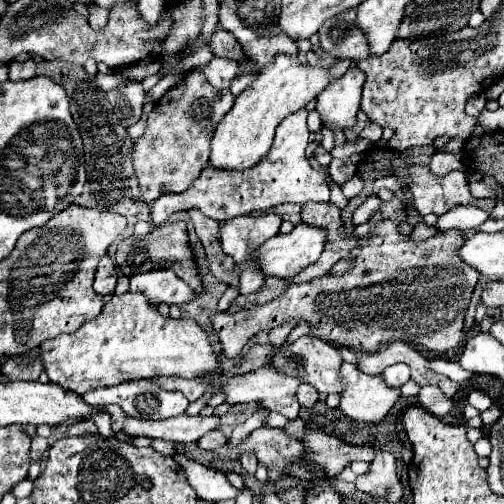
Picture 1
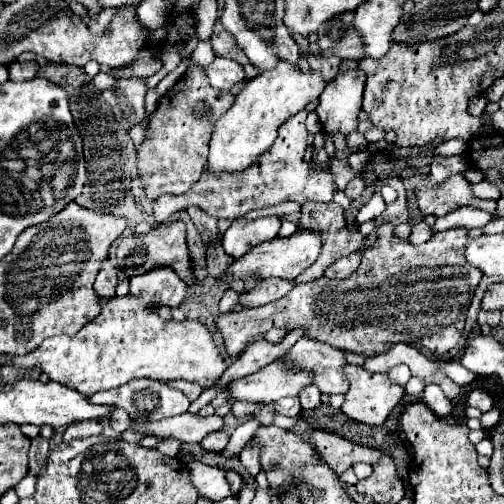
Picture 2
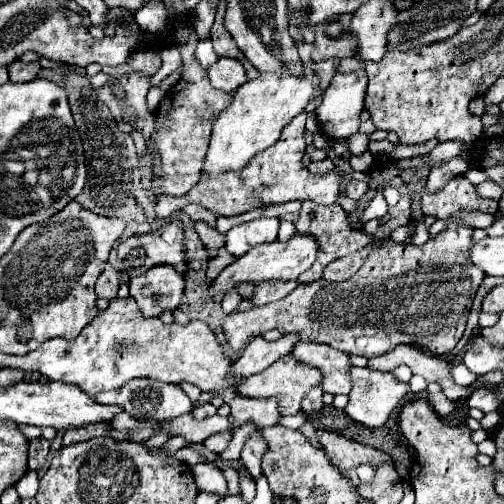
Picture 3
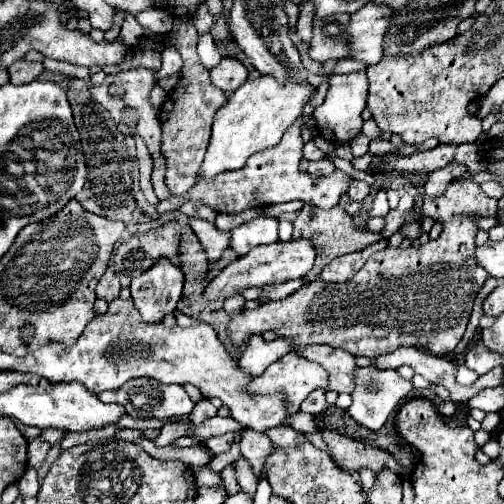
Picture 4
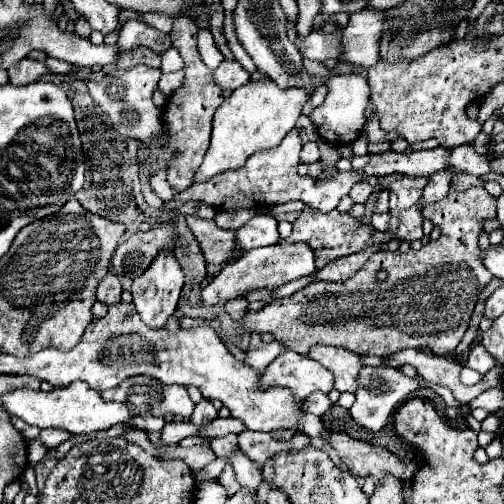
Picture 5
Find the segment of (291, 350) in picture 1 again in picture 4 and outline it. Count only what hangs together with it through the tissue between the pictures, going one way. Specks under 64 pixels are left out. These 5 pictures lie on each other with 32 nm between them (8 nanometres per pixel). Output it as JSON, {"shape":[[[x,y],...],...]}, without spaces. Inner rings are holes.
{"shape":[[[310,344],[304,348],[296,348],[298,356],[320,364],[328,372],[328,390],[330,392],[352,392],[354,390],[354,356],[324,344]]]}

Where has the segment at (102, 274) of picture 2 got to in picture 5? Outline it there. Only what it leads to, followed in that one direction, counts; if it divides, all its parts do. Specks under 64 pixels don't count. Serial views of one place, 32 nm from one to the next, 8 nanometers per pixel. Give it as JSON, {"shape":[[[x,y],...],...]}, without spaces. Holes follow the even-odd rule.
{"shape":[[[108,272],[98,284],[98,300],[104,304],[114,304],[114,302],[120,302],[120,294],[122,294],[122,286],[116,274]]]}

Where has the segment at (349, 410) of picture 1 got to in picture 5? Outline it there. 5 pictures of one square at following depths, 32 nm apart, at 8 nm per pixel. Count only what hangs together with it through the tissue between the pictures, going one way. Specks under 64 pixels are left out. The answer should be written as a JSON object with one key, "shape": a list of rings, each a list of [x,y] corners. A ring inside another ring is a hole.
{"shape":[[[372,366],[362,368],[360,376],[358,376],[358,390],[354,392],[356,394],[356,402],[350,408],[350,416],[360,426],[364,426],[364,428],[368,428],[372,432],[378,432],[388,422],[388,416],[392,414],[392,410],[402,400],[406,400],[416,388],[418,388],[416,380],[414,378],[406,378],[396,368],[380,368],[380,366],[378,368],[372,368]]]}

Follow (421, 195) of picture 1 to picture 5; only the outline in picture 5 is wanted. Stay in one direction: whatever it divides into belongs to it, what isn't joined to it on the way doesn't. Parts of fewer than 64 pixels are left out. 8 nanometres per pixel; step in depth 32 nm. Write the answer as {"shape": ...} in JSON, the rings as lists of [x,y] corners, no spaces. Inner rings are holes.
{"shape":[[[452,186],[446,198],[424,206],[424,217],[441,228],[439,239],[423,245],[420,250],[380,250],[368,258],[368,262],[358,270],[354,278],[346,282],[312,282],[288,298],[272,300],[258,312],[246,312],[244,318],[236,320],[236,328],[240,332],[272,332],[276,340],[284,342],[290,350],[302,356],[306,356],[308,348],[316,344],[340,346],[360,356],[388,356],[402,348],[430,350],[432,354],[450,354],[468,328],[468,320],[472,316],[478,294],[492,280],[492,274],[480,262],[478,234],[482,232],[482,222],[494,216],[496,198],[492,198],[484,188],[472,186],[468,190],[456,190]]]}

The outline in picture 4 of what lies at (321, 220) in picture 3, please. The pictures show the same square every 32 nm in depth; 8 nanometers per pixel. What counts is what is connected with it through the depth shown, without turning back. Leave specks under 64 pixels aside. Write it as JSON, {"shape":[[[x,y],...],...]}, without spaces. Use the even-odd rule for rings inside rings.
{"shape":[[[304,204],[304,208],[300,210],[300,216],[298,216],[296,222],[294,222],[294,236],[292,236],[292,238],[308,238],[308,240],[312,240],[314,246],[316,246],[316,252],[318,252],[318,254],[316,254],[316,264],[314,264],[312,272],[308,272],[308,274],[302,278],[302,280],[306,280],[306,282],[318,280],[322,268],[324,268],[326,264],[330,264],[334,258],[344,256],[344,254],[352,254],[352,252],[362,250],[362,248],[366,248],[366,246],[370,246],[370,244],[374,244],[374,242],[380,240],[378,234],[368,232],[366,228],[356,228],[356,226],[352,224],[350,214],[346,214],[340,206],[334,206],[334,208],[324,210],[324,208],[316,208],[316,206],[312,206],[312,204]]]}

